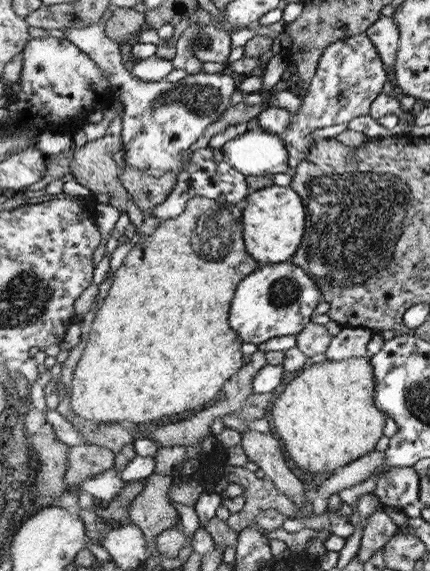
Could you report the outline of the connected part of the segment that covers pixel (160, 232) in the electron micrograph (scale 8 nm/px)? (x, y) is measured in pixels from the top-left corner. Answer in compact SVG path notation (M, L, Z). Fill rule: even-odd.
M196 196L185 204L182 214L160 223L158 227L154 228L151 235L146 235L136 247L128 252L122 265L114 273L107 297L104 298L102 305L98 307L99 311L96 312L92 322L86 346L74 369L70 395L72 412L80 418L92 422L116 423L125 421L133 422L133 424L150 424L154 420L159 422L160 418L164 418L164 416L191 411L198 408L198 406L205 408L204 402L214 401L214 398L220 394L220 386L224 386L226 380L234 378L234 374L240 370L240 366L244 362L242 362L241 351L243 340L230 325L231 302L240 281L245 276L251 275L260 265L251 254L248 254L247 240L244 237L242 223L242 208L244 208L243 202L230 204L220 200L210 200L204 196Z

